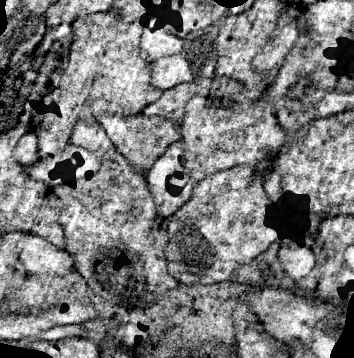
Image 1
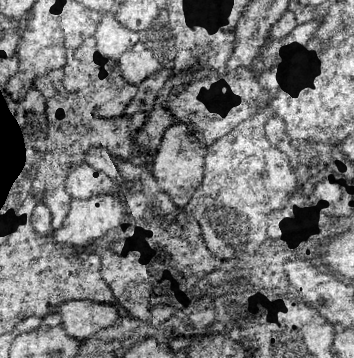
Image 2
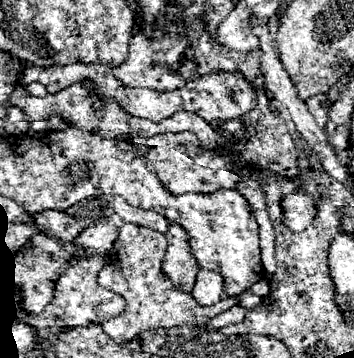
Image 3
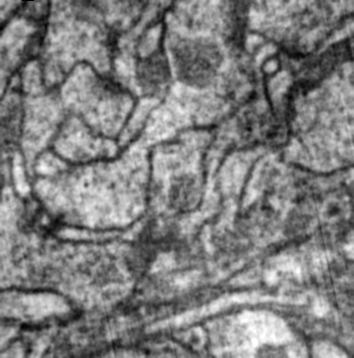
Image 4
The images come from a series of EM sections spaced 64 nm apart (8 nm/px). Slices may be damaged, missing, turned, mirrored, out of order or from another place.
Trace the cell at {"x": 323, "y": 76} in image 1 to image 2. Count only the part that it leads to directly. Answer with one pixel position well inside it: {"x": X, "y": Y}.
{"x": 287, "y": 23}

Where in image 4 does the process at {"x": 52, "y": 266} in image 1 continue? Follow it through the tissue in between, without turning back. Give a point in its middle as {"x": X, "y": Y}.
{"x": 31, "y": 309}

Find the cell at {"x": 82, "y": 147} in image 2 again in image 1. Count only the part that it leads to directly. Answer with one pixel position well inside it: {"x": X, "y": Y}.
{"x": 105, "y": 76}

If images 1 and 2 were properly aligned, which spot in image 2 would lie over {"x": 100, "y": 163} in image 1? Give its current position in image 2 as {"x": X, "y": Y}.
{"x": 115, "y": 208}

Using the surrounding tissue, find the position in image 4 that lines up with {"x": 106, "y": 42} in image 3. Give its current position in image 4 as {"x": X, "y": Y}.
{"x": 303, "y": 143}

